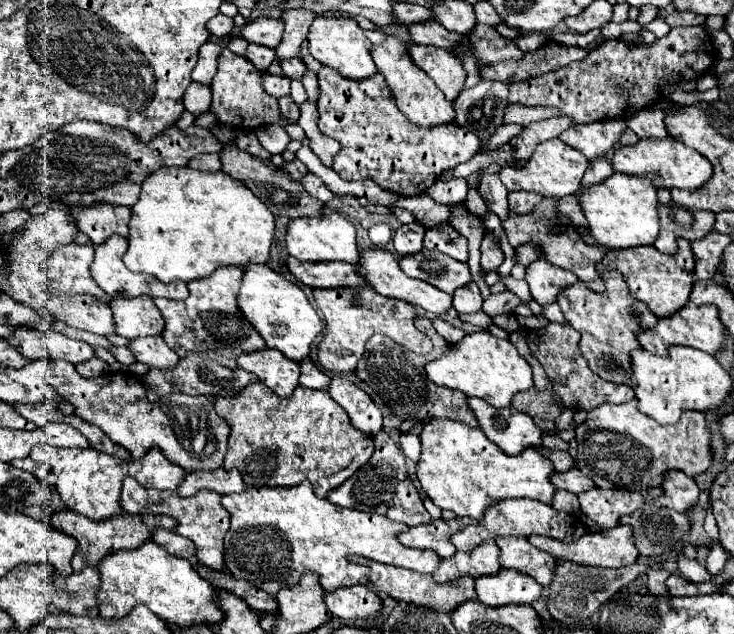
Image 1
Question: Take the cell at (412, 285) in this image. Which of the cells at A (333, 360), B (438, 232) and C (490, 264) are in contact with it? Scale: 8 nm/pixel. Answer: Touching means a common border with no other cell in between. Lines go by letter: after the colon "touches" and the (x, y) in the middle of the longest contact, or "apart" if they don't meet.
A: touches (389, 297)
B: apart
C: apart

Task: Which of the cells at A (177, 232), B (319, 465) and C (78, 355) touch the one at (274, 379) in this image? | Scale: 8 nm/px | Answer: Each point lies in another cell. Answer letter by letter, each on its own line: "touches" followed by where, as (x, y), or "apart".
A: apart
B: touches (274, 391)
C: apart

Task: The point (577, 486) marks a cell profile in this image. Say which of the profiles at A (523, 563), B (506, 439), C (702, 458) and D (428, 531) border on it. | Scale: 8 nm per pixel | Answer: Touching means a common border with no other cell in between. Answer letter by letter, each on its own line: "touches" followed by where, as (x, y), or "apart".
A: apart
B: apart
C: touches (586, 475)
D: apart

